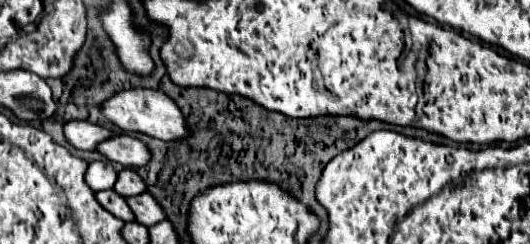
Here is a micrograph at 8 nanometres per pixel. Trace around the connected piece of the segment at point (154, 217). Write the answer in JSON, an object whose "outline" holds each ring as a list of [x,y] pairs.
{"outline":[[[140,193],[140,195],[130,197],[126,201],[128,201],[130,209],[134,211],[136,221],[142,223],[142,225],[146,225],[146,227],[152,227],[152,225],[156,225],[156,223],[160,223],[160,221],[166,219],[164,209],[160,209],[158,201],[150,193]]]}

